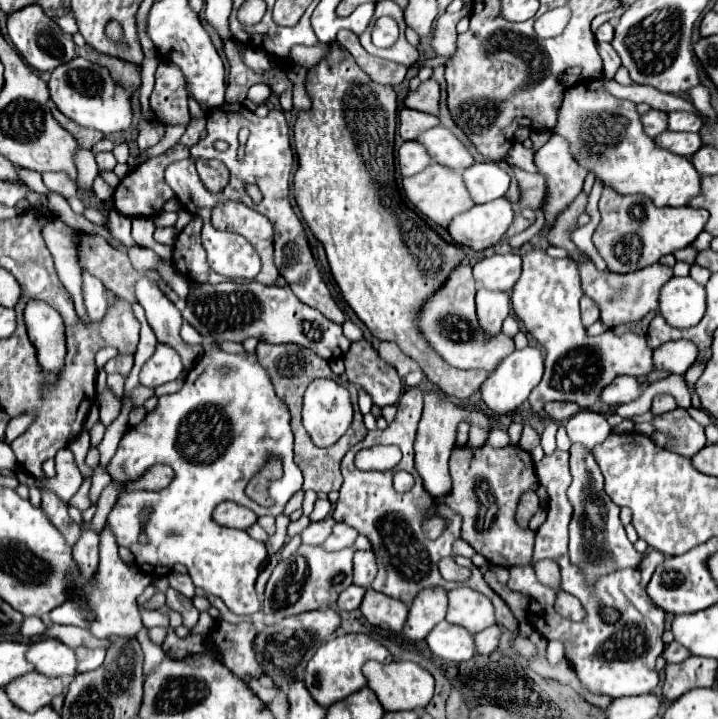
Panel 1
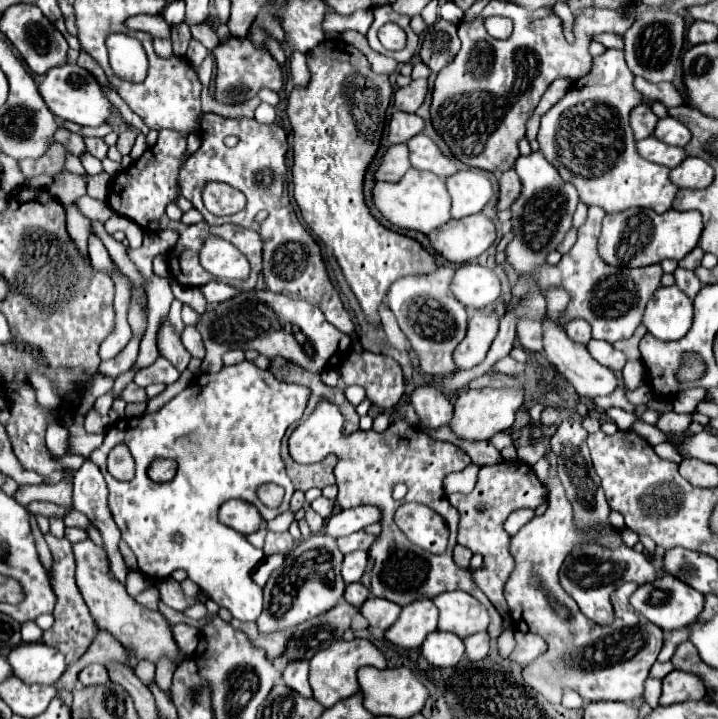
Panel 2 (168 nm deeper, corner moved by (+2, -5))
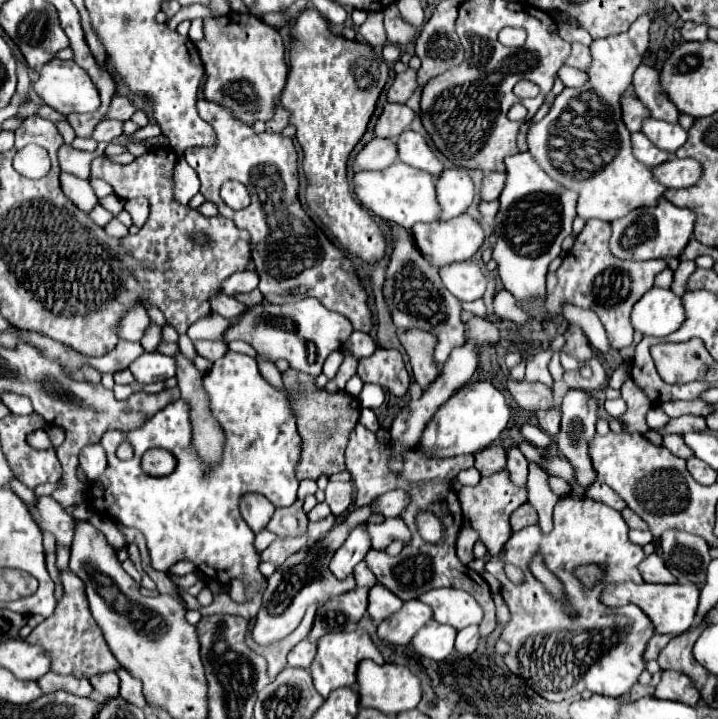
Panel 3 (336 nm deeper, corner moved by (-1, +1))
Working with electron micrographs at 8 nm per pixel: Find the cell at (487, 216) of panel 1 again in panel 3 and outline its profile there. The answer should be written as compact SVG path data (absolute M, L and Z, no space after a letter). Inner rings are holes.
M461 214L451 220L437 220L433 224L419 222L413 226L413 236L415 236L415 244L423 252L423 256L431 264L437 264L439 268L445 264L451 264L451 262L469 260L485 242L485 232L471 214Z

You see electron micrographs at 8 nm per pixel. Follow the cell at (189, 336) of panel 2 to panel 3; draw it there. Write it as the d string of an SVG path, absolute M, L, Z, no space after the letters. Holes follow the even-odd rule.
M195 340L195 350L199 356L215 362L217 358L221 358L227 352L227 346L223 342L213 342L213 340Z

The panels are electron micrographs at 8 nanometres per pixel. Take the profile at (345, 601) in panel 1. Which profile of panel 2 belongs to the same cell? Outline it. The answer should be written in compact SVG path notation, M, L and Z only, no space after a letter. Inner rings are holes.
M354 582L354 584L348 584L346 586L346 592L344 592L344 598L346 598L346 602L350 602L350 604L354 604L354 606L362 606L362 602L366 600L370 596L370 590L364 586L364 584L360 584L360 582Z

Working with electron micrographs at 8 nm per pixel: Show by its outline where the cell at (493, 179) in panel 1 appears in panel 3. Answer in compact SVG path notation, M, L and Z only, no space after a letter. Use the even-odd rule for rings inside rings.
M447 168L437 178L437 196L441 204L441 220L451 220L467 212L475 198L475 182L465 168Z

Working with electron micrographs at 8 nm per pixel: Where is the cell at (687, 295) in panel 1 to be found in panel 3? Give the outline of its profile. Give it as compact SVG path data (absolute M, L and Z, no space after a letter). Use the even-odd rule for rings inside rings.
M653 286L631 312L633 328L645 336L669 336L685 322L681 298L669 288Z

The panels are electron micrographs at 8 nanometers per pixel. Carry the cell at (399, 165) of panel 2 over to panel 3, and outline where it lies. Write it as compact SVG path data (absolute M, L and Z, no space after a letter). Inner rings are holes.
M373 138L355 158L353 170L385 170L393 162L399 160L397 144L393 140L383 140L383 138Z

